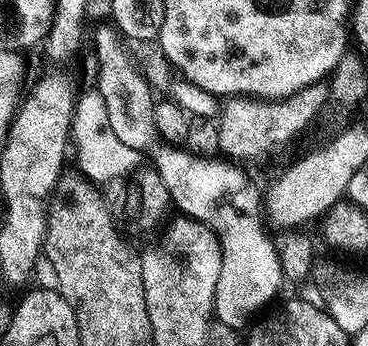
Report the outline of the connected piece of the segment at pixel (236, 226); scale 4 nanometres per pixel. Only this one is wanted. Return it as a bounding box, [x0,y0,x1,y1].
[91,23,286,330]

